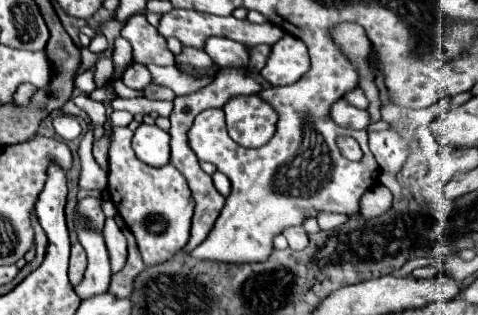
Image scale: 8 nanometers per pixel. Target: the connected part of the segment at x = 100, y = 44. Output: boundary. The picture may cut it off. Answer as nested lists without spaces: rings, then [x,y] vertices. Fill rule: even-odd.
[[[102,26],[96,28],[96,36],[92,38],[92,42],[90,42],[88,48],[90,48],[92,52],[96,52],[96,54],[100,54],[100,52],[104,52],[104,50],[108,48],[108,40],[106,40],[106,36],[102,34]]]

